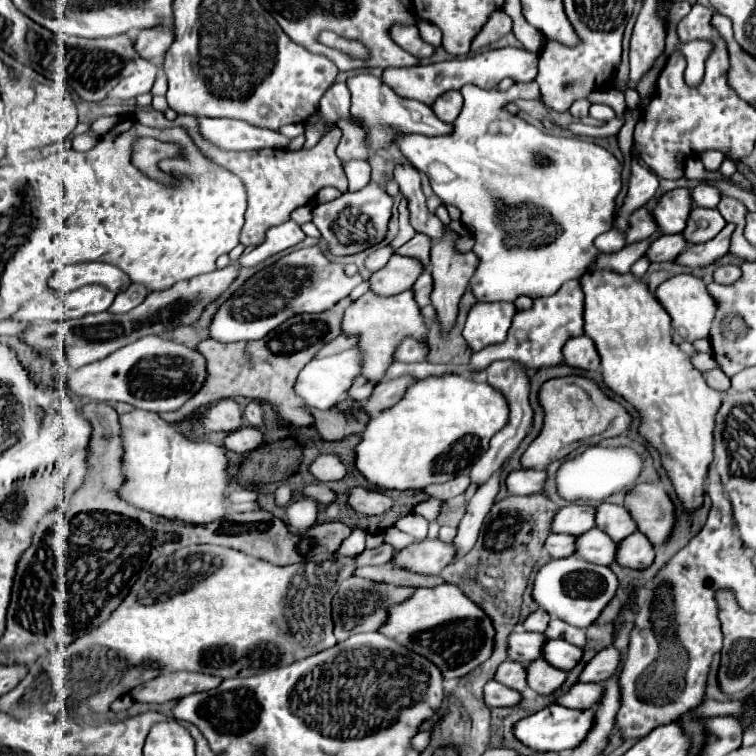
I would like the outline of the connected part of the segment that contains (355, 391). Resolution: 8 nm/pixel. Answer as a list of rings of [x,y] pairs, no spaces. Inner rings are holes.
[[[358,377],[358,381],[354,381],[354,385],[352,385],[352,389],[350,389],[350,397],[356,399],[356,401],[360,401],[360,403],[364,403],[364,401],[370,399],[374,387],[376,387],[376,383],[366,381],[364,377]]]

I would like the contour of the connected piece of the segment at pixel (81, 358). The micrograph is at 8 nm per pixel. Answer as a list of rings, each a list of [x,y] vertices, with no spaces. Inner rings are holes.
[[[226,267],[226,271],[214,271],[208,275],[198,275],[190,281],[182,281],[172,285],[170,289],[164,291],[152,291],[144,303],[140,303],[136,309],[116,315],[116,313],[98,313],[98,315],[86,315],[82,319],[70,319],[64,323],[66,329],[66,349],[64,349],[64,335],[60,335],[60,323],[40,323],[40,325],[32,325],[26,333],[22,333],[22,339],[36,347],[38,351],[42,351],[46,357],[52,357],[58,365],[60,371],[66,373],[66,367],[70,365],[70,369],[78,369],[84,367],[88,363],[100,361],[104,357],[108,357],[110,353],[114,353],[116,349],[134,343],[140,337],[146,335],[166,335],[168,331],[182,327],[182,325],[194,325],[204,307],[210,305],[214,299],[218,299],[218,295],[232,283],[232,279],[238,277],[238,267]]]

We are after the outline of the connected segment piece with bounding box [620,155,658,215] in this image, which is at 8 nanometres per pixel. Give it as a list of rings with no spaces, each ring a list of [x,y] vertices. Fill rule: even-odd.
[[[634,155],[631,159],[630,189],[628,189],[628,195],[626,195],[624,205],[620,209],[620,215],[640,209],[648,201],[652,201],[658,191],[658,177],[650,169],[640,167],[636,161],[637,158]]]

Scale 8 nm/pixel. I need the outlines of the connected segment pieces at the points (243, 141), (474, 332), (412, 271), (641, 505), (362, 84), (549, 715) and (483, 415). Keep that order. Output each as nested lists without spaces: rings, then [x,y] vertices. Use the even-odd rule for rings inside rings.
[[[200,119],[202,135],[226,151],[250,151],[250,149],[286,149],[290,139],[278,131],[262,129],[238,119]]]
[[[474,303],[468,311],[468,319],[462,331],[472,351],[502,343],[512,325],[514,313],[514,303]]]
[[[394,255],[384,269],[376,271],[370,277],[370,285],[374,293],[382,295],[402,293],[414,285],[414,281],[420,277],[422,271],[424,271],[422,261],[418,261],[416,257]]]
[[[652,483],[636,485],[634,489],[630,489],[630,513],[638,523],[638,531],[644,533],[654,545],[668,541],[676,523],[676,513],[674,503],[664,489]]]
[[[358,73],[350,77],[348,89],[352,93],[352,107],[350,115],[360,123],[360,127],[366,133],[366,147],[370,151],[386,149],[398,141],[402,135],[446,135],[452,131],[452,125],[442,123],[428,105],[416,101],[416,99],[406,99],[396,95],[386,83],[382,83],[380,77],[374,77],[370,73]]]
[[[554,703],[554,705],[548,705],[530,717],[518,721],[514,733],[516,733],[516,739],[522,741],[524,745],[528,745],[530,749],[560,753],[560,751],[576,749],[586,739],[586,733],[592,729],[592,725],[594,725],[594,709],[580,711],[580,709],[568,709],[568,707]]]
[[[456,373],[426,377],[410,385],[402,401],[374,415],[356,447],[356,467],[382,489],[424,489],[458,475],[468,475],[472,465],[488,451],[492,435],[508,423],[506,397],[488,383],[478,383]]]

